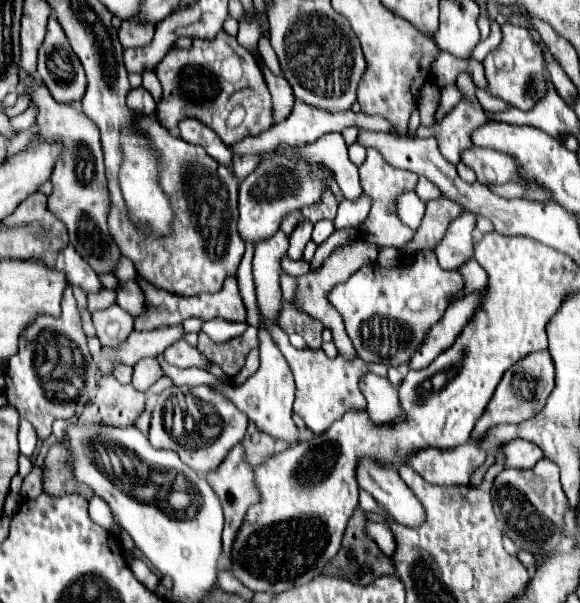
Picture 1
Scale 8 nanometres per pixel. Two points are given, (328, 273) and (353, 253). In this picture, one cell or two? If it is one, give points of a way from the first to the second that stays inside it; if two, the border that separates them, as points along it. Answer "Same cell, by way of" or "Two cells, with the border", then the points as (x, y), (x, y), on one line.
Same cell, by way of (344, 268)

